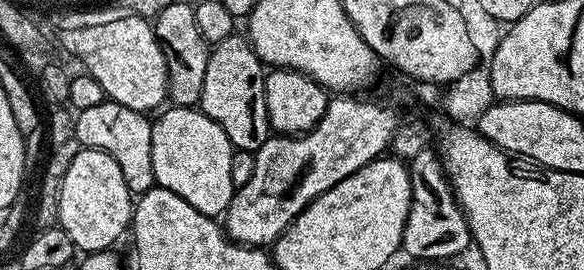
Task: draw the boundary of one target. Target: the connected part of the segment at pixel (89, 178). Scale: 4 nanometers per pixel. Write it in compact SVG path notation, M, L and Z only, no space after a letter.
M82 147L76 153L60 185L57 226L72 237L79 252L109 251L122 234L129 232L134 217L135 200L120 173L120 165L108 153Z

